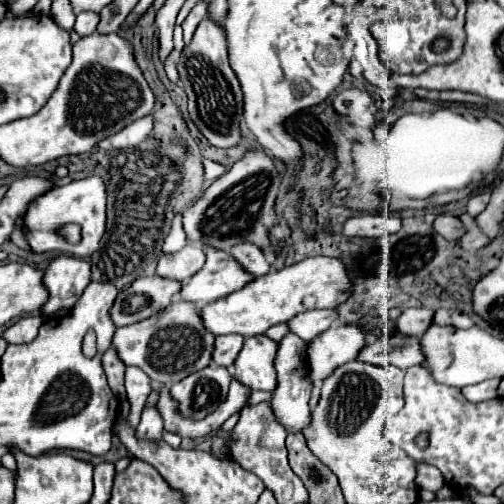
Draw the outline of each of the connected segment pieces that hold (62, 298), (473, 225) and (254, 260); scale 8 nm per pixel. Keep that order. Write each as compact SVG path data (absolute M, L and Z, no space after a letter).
M57 256L43 274L43 286L49 292L47 302L41 306L41 314L51 316L61 308L73 308L89 284L91 266L85 260L73 256Z
M461 214L459 218L463 220L463 224L465 224L465 228L467 228L467 234L459 240L459 244L461 244L463 248L467 248L469 252L477 252L479 248L483 248L483 246L487 246L487 244L491 242L491 238L487 238L487 236L479 230L479 226L477 226L477 222L475 222L473 216Z
M243 242L243 244L239 244L239 246L233 246L229 252L241 262L241 266L243 266L247 272L251 272L251 274L257 276L257 278L265 276L265 274L271 270L271 266L269 266L265 254L259 250L259 246L255 246L255 244L251 244L251 242Z

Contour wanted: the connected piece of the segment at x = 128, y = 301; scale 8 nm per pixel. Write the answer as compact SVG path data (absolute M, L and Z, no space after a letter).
M157 274L137 278L131 286L123 288L117 294L117 300L111 308L111 318L115 326L129 326L151 318L151 314L167 308L173 298L177 298L181 286L183 284L179 280L159 278Z

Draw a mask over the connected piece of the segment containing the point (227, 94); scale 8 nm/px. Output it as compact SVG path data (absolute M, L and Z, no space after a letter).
M203 20L189 46L181 52L177 60L177 70L185 92L189 98L189 116L207 142L215 148L231 148L241 140L239 122L243 116L243 94L235 72L227 60L227 40L225 32L211 20Z

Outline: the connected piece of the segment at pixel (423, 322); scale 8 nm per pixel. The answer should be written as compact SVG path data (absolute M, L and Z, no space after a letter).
M407 308L403 310L403 314L397 320L397 330L399 334L405 336L419 336L423 334L423 330L427 330L427 326L431 326L431 318L433 318L433 310L427 308Z

